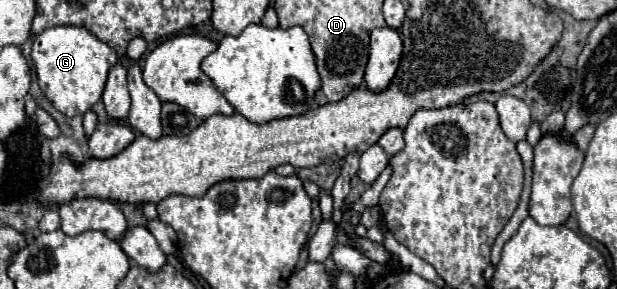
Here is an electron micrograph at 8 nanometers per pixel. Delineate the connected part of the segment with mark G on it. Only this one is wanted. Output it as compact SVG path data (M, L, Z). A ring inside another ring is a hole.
M82 26L46 28L42 34L34 36L30 56L40 90L54 104L54 108L66 116L84 114L102 98L108 70L118 62L116 52Z

